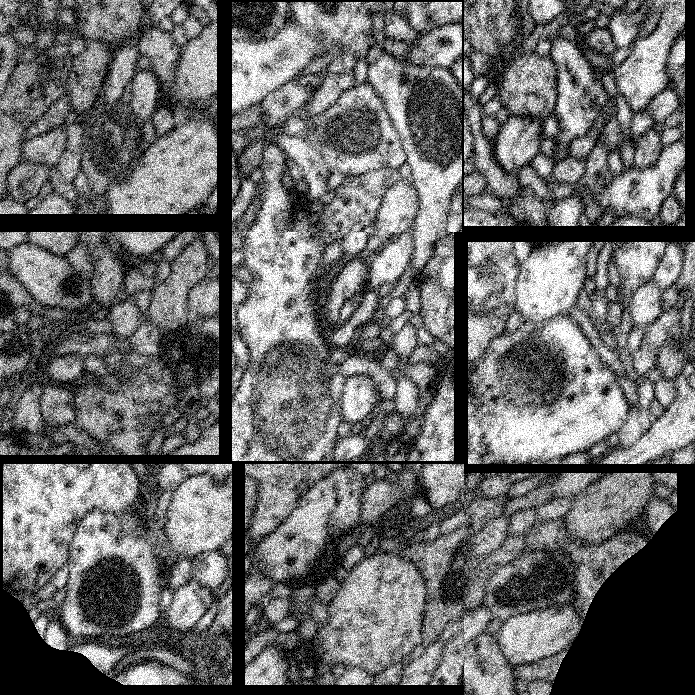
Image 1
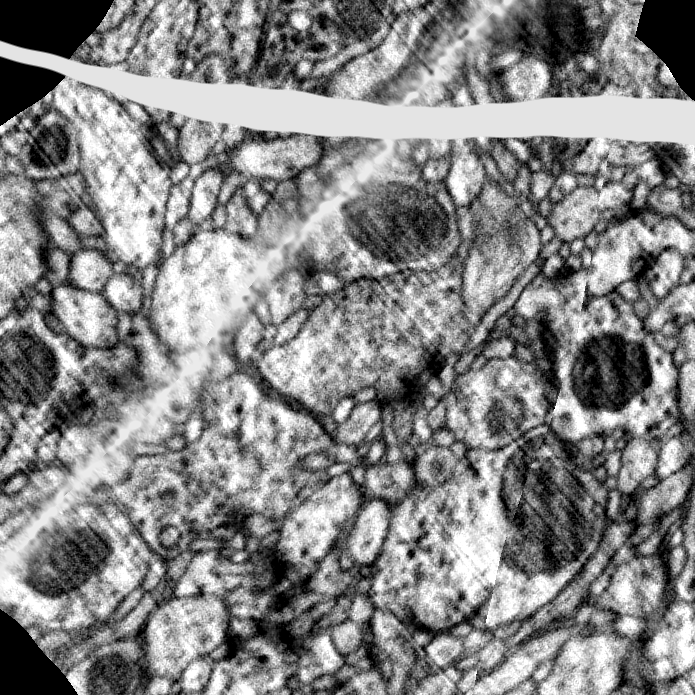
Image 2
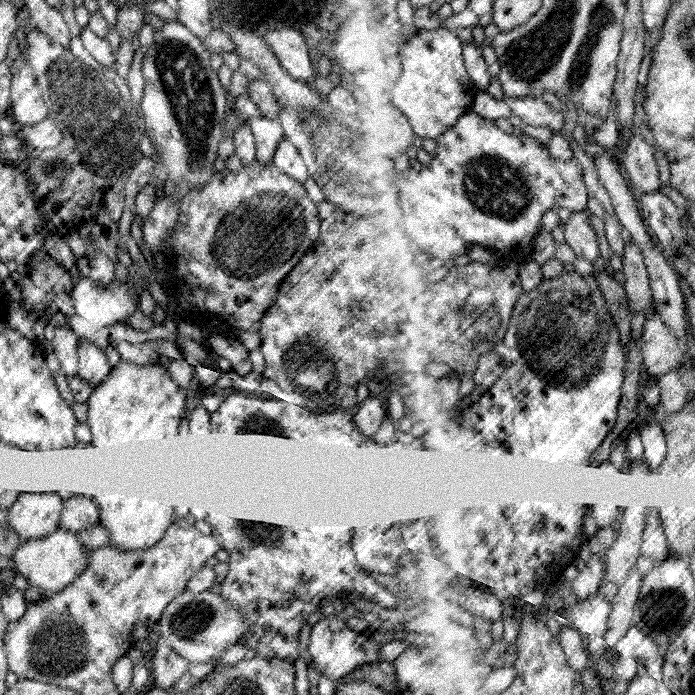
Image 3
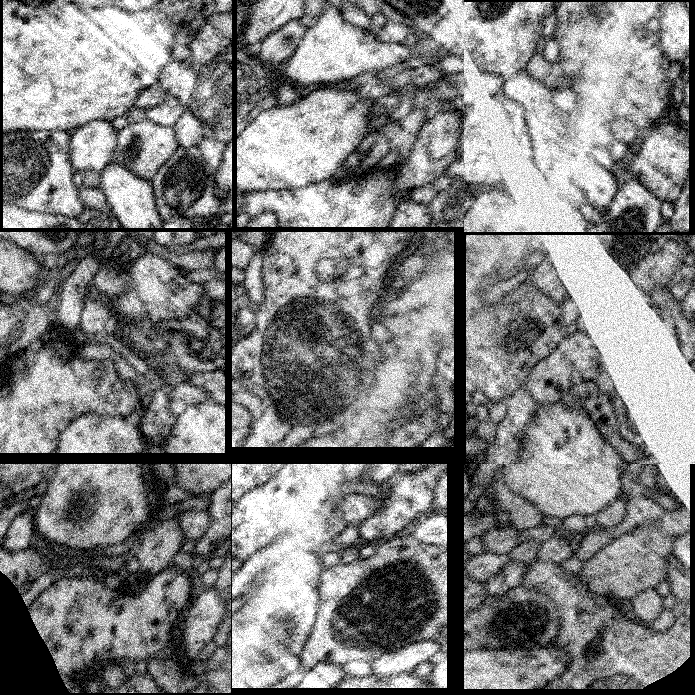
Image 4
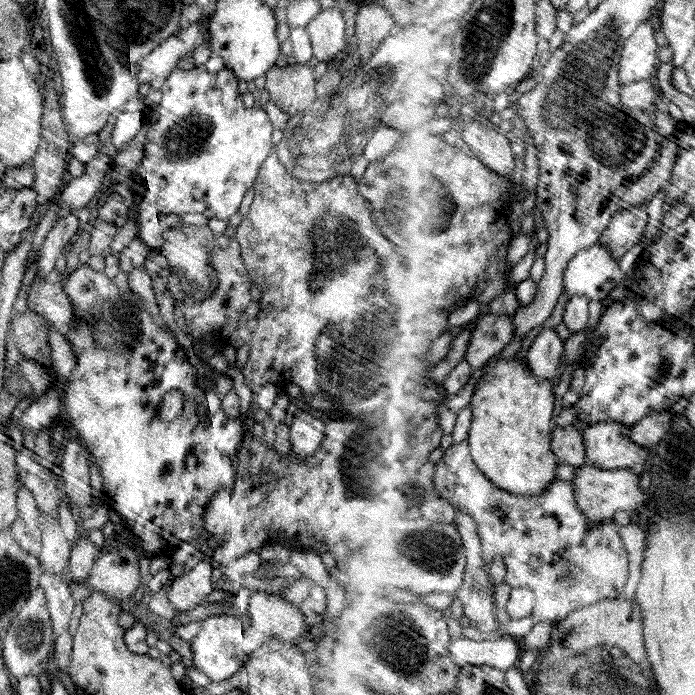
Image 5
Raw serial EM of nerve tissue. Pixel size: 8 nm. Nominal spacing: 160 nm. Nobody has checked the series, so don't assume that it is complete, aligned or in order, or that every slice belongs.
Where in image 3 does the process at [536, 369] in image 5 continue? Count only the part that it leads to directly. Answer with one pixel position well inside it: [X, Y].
[91, 364]

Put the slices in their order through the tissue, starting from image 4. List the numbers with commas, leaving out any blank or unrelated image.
4, 1, 2, 3, 5

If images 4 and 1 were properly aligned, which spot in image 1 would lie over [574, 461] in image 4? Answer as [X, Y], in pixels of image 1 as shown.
[577, 382]

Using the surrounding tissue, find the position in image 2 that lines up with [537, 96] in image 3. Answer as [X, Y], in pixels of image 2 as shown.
[688, 323]

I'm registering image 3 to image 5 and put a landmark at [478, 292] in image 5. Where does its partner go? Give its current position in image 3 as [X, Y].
[191, 328]

